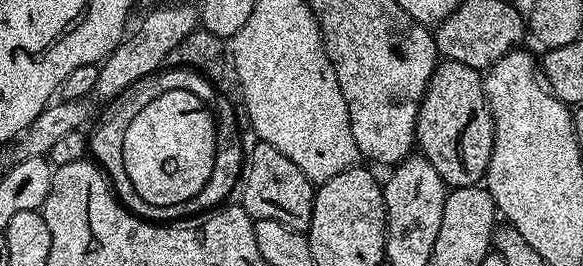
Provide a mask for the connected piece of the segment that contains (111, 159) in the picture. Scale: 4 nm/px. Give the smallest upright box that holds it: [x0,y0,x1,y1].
[88,66,215,222]

